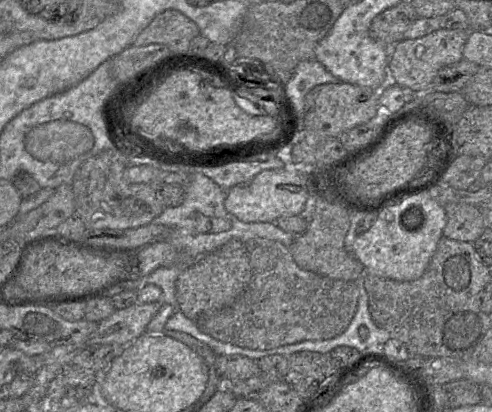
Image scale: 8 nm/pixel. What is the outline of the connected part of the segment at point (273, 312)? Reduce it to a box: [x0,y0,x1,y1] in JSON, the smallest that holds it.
[196,238,359,350]

